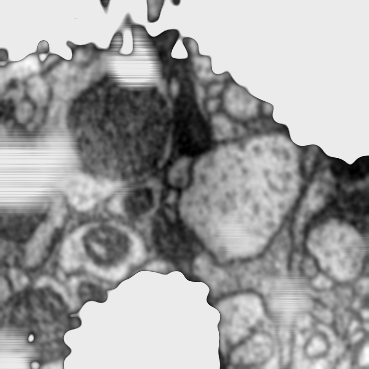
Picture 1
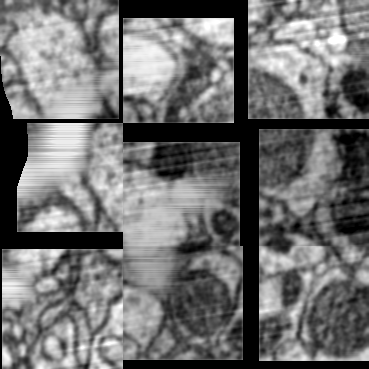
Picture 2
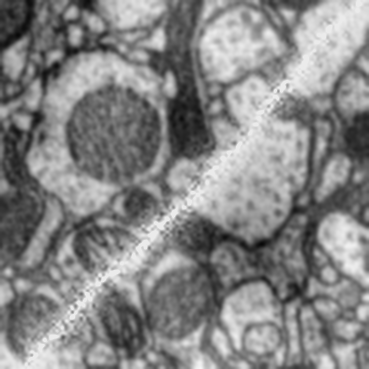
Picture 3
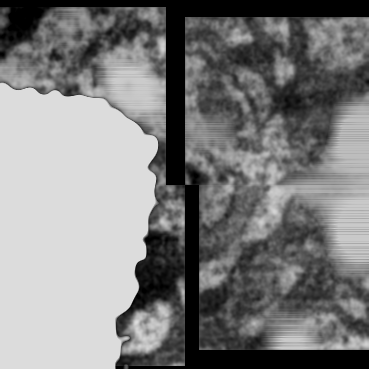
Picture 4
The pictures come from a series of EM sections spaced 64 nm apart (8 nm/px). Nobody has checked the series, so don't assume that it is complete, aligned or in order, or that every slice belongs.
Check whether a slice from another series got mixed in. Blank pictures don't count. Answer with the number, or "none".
4

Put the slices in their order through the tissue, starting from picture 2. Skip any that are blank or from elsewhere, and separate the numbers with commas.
2, 1, 3

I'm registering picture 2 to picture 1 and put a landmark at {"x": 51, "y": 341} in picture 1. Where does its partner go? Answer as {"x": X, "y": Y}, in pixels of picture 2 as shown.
{"x": 330, "y": 333}

